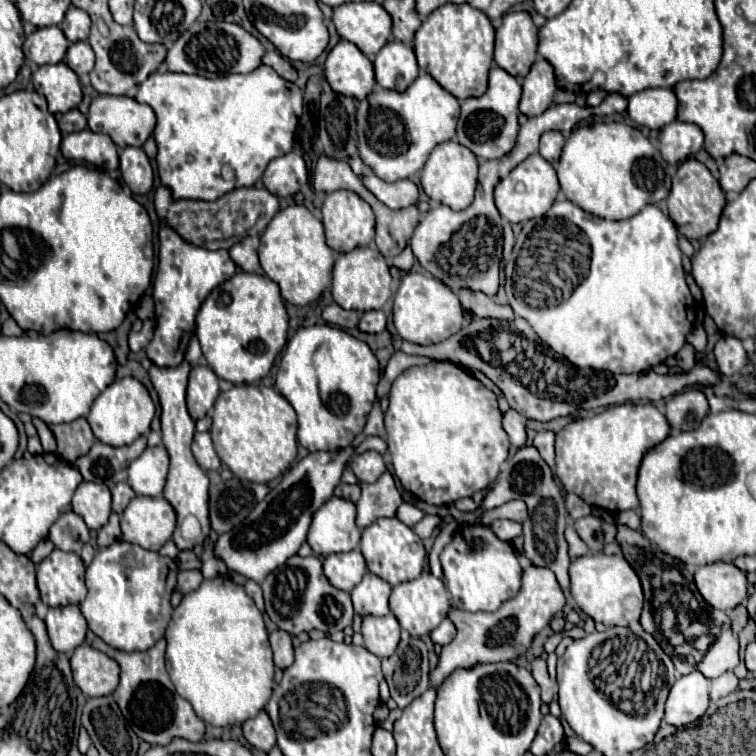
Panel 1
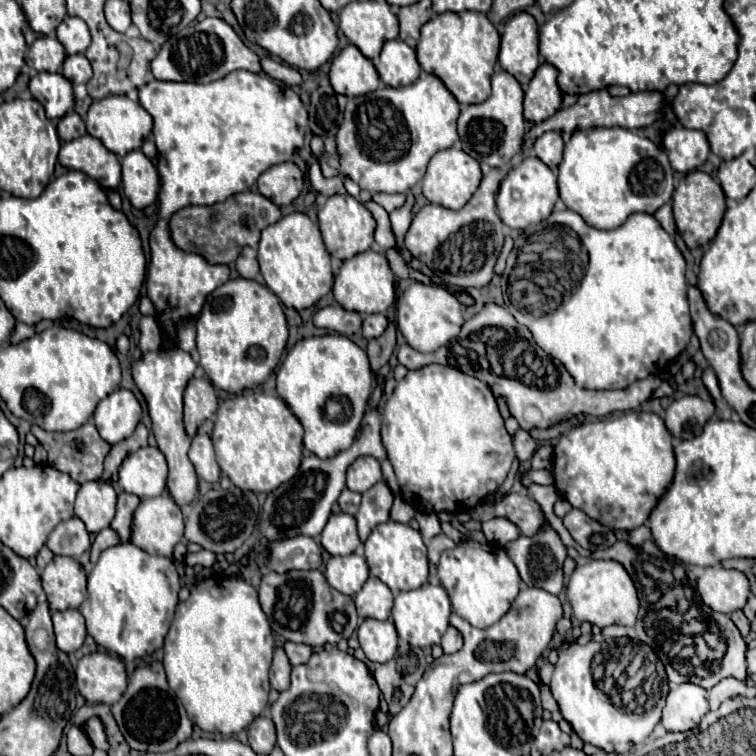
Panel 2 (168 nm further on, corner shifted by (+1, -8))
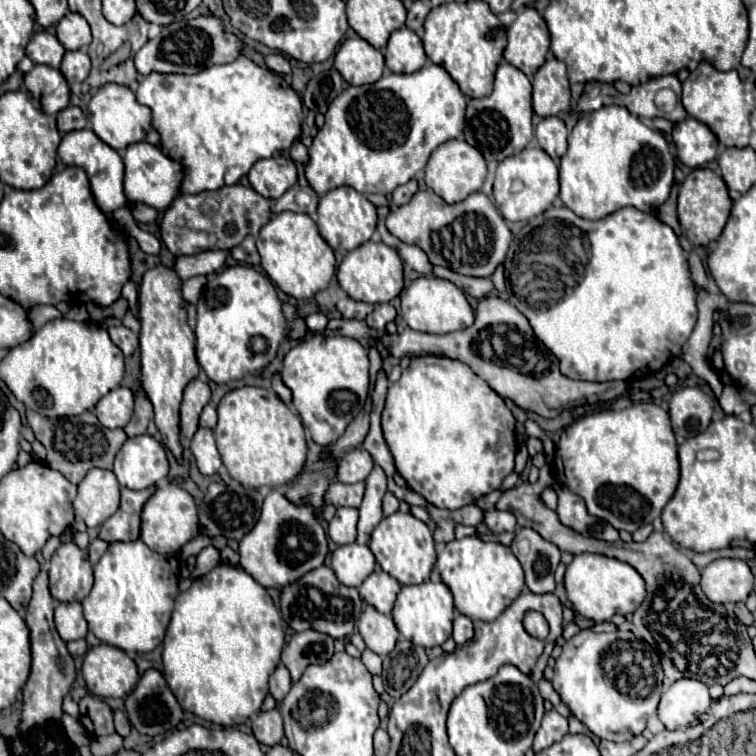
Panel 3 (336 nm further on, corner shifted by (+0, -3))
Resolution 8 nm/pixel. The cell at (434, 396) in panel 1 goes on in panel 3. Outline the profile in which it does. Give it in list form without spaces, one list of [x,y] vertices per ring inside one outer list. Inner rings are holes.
[[[427,355],[427,357],[415,357],[415,359],[411,359],[411,365],[403,371],[401,379],[389,387],[387,403],[385,403],[385,411],[383,411],[383,435],[385,435],[385,441],[387,441],[387,445],[389,445],[389,449],[391,449],[393,457],[395,457],[395,467],[397,467],[399,475],[407,481],[407,485],[413,491],[417,491],[429,503],[433,503],[435,507],[441,507],[441,509],[459,509],[459,507],[465,507],[465,505],[475,503],[479,497],[483,497],[483,495],[499,489],[501,483],[503,483],[503,479],[515,467],[515,451],[517,451],[517,445],[515,445],[515,417],[511,415],[511,411],[505,405],[503,397],[499,397],[489,387],[489,383],[485,379],[481,379],[477,373],[473,373],[461,361],[453,361],[449,357]]]

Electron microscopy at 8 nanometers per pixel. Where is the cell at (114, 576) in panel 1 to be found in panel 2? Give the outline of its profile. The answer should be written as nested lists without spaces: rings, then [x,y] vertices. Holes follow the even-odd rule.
[[[124,542],[104,550],[88,574],[88,598],[80,612],[86,618],[86,630],[100,648],[122,660],[144,658],[162,648],[176,604],[180,576],[170,558],[152,556],[138,546]]]

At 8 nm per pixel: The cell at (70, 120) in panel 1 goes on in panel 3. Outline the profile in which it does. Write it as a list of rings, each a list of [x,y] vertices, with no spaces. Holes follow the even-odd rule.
[[[69,105],[65,107],[65,111],[57,113],[57,129],[61,131],[61,135],[75,131],[75,129],[85,129],[85,127],[87,127],[87,117],[75,105]]]

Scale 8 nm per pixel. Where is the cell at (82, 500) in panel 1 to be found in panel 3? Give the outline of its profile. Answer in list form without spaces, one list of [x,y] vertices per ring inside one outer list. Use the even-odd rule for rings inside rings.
[[[91,469],[79,483],[75,515],[87,527],[99,527],[119,509],[119,483],[113,471]]]

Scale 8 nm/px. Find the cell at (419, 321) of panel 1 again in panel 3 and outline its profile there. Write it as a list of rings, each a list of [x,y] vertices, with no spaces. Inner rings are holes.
[[[425,275],[415,279],[409,289],[401,293],[401,317],[405,323],[423,333],[453,333],[469,327],[475,319],[475,313],[465,297],[465,293],[451,281],[439,279],[433,275]]]

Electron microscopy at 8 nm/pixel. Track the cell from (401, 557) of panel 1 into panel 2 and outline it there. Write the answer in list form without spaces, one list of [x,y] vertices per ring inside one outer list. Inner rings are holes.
[[[388,520],[380,526],[376,526],[368,540],[364,542],[364,556],[370,566],[370,574],[380,578],[392,592],[396,590],[412,590],[420,588],[428,578],[428,558],[426,558],[426,546],[422,542],[422,536],[418,530],[410,528],[408,524],[400,524],[394,520]]]

